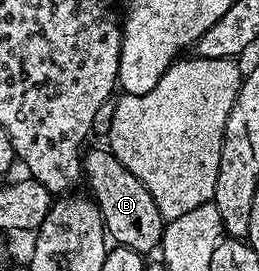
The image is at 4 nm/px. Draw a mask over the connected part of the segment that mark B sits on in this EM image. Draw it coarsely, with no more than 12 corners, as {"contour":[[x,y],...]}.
{"contour":[[105,146],[82,156],[117,246],[149,253],[164,220],[152,193]]}

